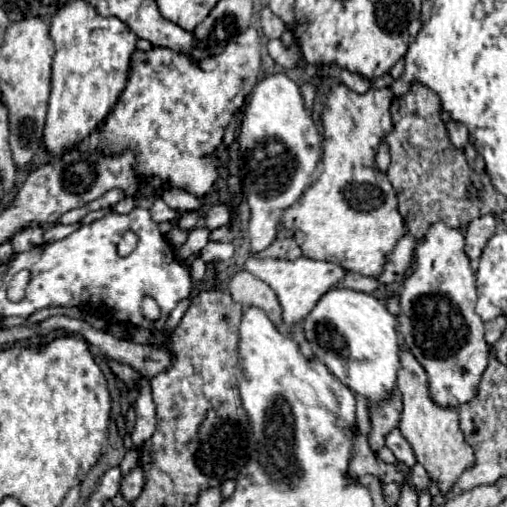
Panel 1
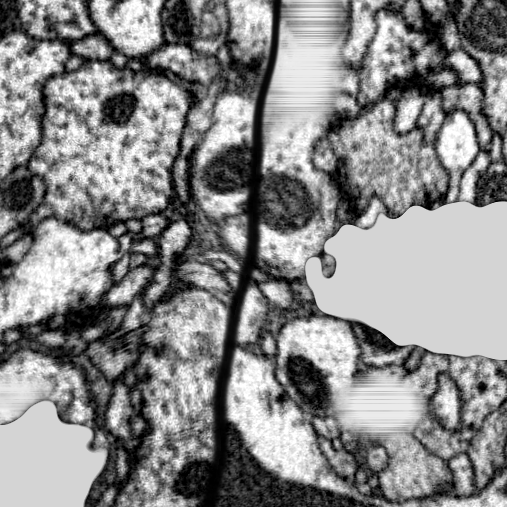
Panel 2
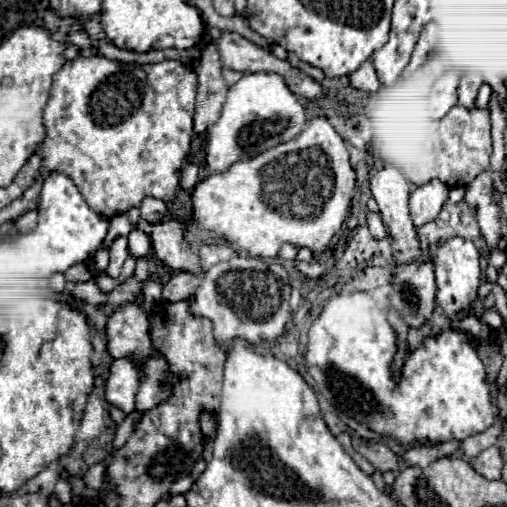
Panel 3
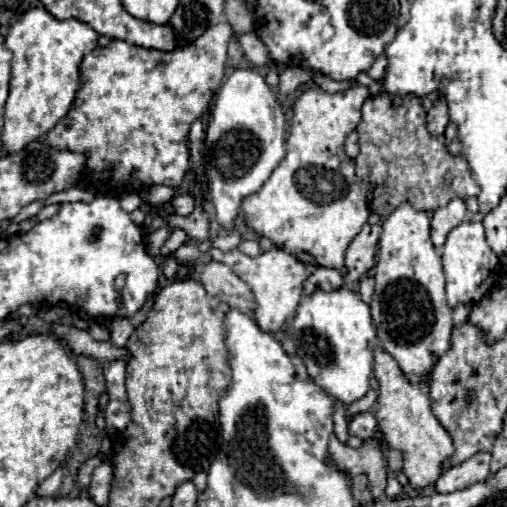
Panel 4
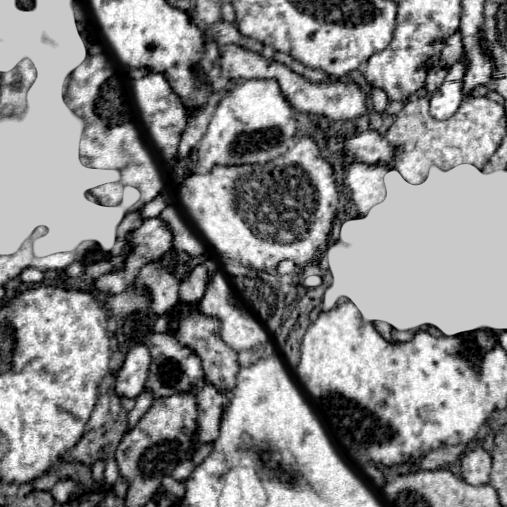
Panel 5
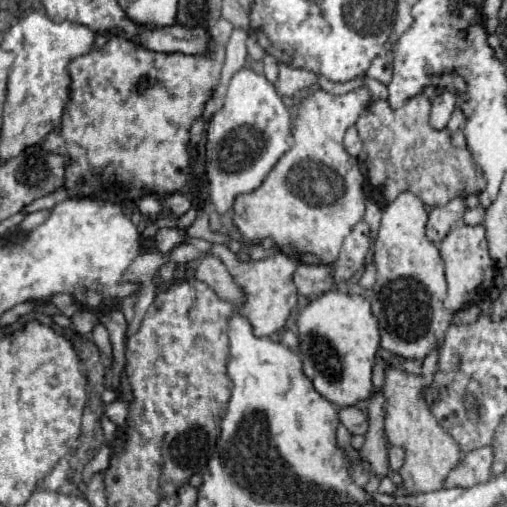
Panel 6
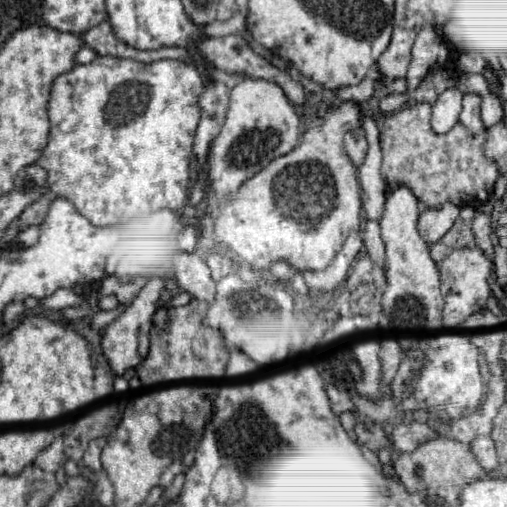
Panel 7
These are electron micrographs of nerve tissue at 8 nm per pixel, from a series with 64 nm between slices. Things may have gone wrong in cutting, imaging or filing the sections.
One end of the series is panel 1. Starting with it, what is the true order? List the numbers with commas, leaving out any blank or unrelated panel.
1, 4, 6, 2, 7, 3, 5

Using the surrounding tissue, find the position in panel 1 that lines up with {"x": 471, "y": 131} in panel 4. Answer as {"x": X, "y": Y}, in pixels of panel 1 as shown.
{"x": 495, "y": 138}

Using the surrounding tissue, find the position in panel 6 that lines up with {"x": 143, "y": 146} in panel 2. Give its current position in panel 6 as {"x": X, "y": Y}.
{"x": 160, "y": 124}

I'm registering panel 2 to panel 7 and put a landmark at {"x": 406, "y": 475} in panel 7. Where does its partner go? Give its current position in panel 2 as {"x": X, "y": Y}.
{"x": 388, "y": 493}

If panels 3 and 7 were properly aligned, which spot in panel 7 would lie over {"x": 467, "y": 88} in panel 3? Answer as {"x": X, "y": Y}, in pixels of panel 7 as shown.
{"x": 470, "y": 99}

